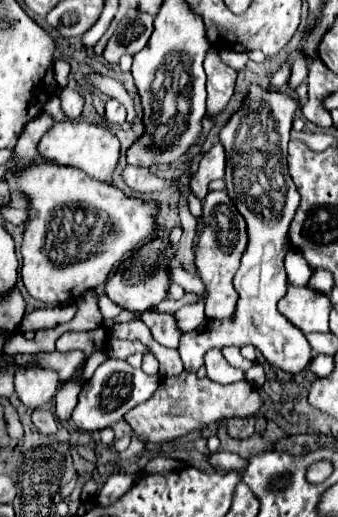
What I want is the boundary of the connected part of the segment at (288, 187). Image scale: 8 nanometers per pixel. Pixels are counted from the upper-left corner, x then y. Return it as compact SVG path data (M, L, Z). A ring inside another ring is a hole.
M250 84L244 106L230 116L230 120L218 134L220 144L226 150L224 180L228 196L232 196L232 202L246 220L248 248L234 276L234 288L236 292L240 292L240 298L236 302L232 318L206 318L206 322L198 330L180 336L178 352L184 362L184 370L196 372L204 364L204 354L212 348L242 348L246 344L258 348L272 366L278 366L290 374L302 372L312 360L312 348L306 336L296 330L276 308L278 300L286 294L288 288L284 270L284 256L290 248L288 226L300 204L300 194L292 182L292 176L288 174L286 164L286 146L290 140L292 118L298 106L300 104L290 94L270 92L258 84ZM236 172L244 172L244 176L236 176Z

